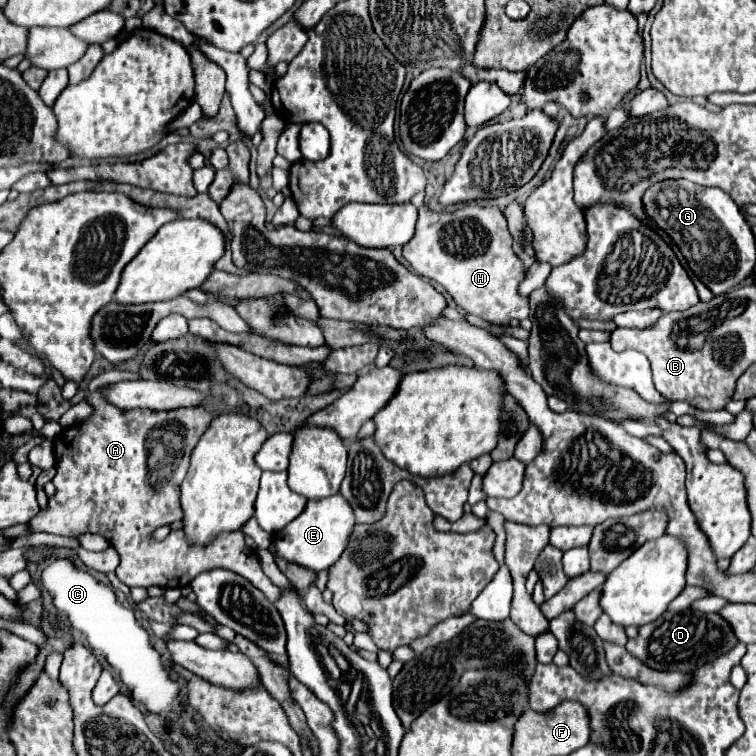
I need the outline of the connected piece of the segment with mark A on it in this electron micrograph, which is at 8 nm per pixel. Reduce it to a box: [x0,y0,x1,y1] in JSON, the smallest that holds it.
[30,392,282,602]

